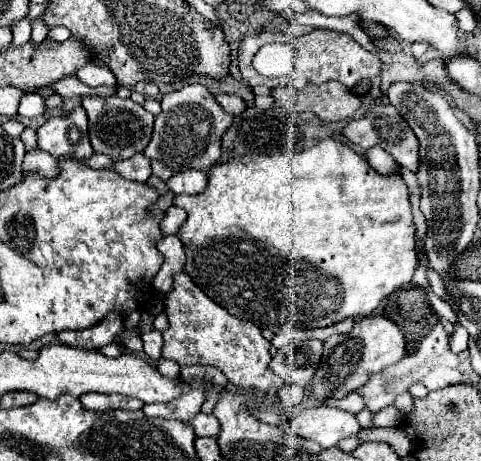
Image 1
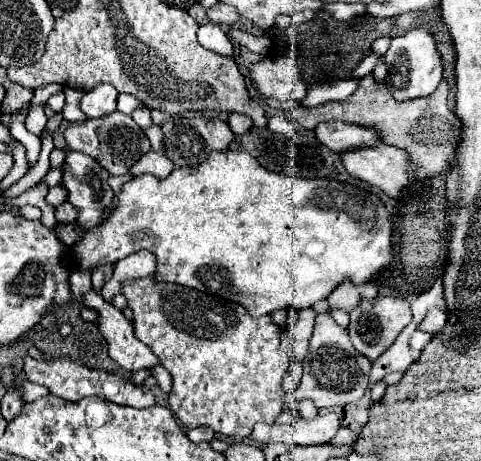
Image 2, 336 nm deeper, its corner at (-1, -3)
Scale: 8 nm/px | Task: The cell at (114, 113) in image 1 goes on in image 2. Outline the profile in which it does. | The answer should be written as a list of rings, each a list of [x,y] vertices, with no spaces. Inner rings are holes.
[[[114,111],[100,119],[86,119],[82,123],[72,123],[64,131],[66,143],[70,151],[82,151],[90,157],[94,157],[104,169],[110,171],[110,175],[124,175],[132,169],[132,165],[150,151],[150,143],[146,133],[136,125],[136,121],[130,115],[124,115],[120,111]]]

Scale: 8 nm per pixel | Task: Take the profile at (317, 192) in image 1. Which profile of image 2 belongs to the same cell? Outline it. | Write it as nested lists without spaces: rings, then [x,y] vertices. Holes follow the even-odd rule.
[[[212,151],[210,159],[204,161],[200,167],[180,167],[174,169],[166,179],[158,179],[154,175],[140,175],[134,177],[132,181],[124,183],[122,193],[118,197],[118,207],[106,219],[100,227],[92,227],[90,231],[84,231],[82,239],[72,249],[72,260],[79,267],[84,269],[94,269],[98,263],[116,263],[138,251],[138,249],[148,249],[156,255],[158,265],[156,265],[156,279],[158,281],[172,281],[196,291],[210,293],[212,297],[220,297],[224,301],[232,301],[236,305],[242,305],[248,309],[248,313],[256,319],[262,315],[270,315],[278,309],[306,309],[312,307],[318,301],[324,301],[344,279],[350,283],[370,283],[376,279],[376,275],[392,263],[392,217],[386,211],[386,205],[380,197],[374,193],[368,193],[364,189],[358,189],[350,183],[334,181],[334,179],[300,179],[300,177],[286,177],[282,173],[272,173],[266,171],[250,153],[246,151]]]

